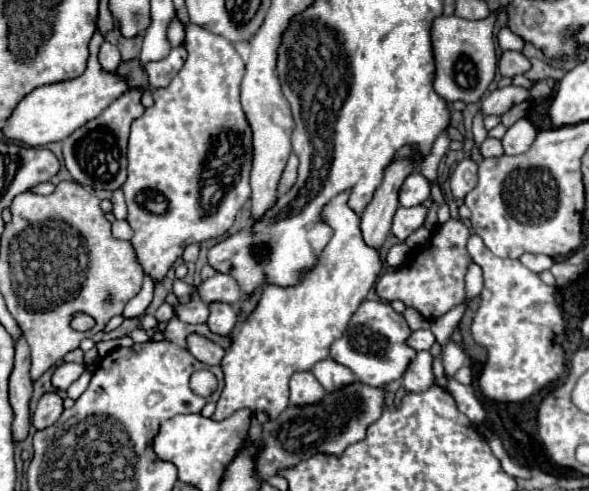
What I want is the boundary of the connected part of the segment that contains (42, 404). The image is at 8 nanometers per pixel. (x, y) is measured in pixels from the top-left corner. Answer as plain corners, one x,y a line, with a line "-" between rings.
55,392
53,394
45,394
39,400
39,404
37,404
35,412
33,412
33,426
37,430
49,428
49,426
53,426
59,420
61,412
63,412
63,400

